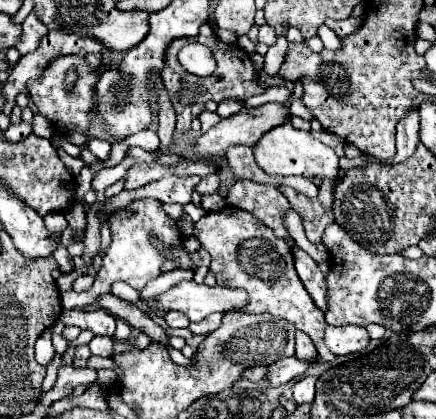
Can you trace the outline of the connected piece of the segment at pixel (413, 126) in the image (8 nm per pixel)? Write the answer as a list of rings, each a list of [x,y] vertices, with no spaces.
[[[412,111],[404,121],[400,121],[398,125],[398,133],[396,133],[396,147],[398,153],[391,160],[380,160],[372,156],[363,155],[367,163],[384,163],[395,165],[406,161],[418,147],[418,131],[420,131],[420,117],[416,111]]]

